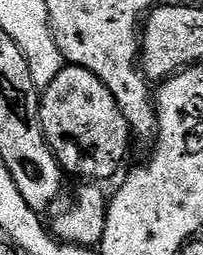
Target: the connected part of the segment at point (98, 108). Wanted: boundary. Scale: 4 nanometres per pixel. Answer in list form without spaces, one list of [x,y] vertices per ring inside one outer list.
[[[67,65],[59,72],[57,79],[49,83],[49,87],[42,90],[39,98],[39,118],[45,139],[53,151],[53,155],[59,160],[68,174],[76,173],[79,179],[90,179],[95,183],[104,183],[123,165],[123,160],[127,157],[127,148],[133,142],[133,134],[125,115],[121,115],[121,107],[117,107],[117,99],[93,75],[93,71],[85,71],[85,67]]]

